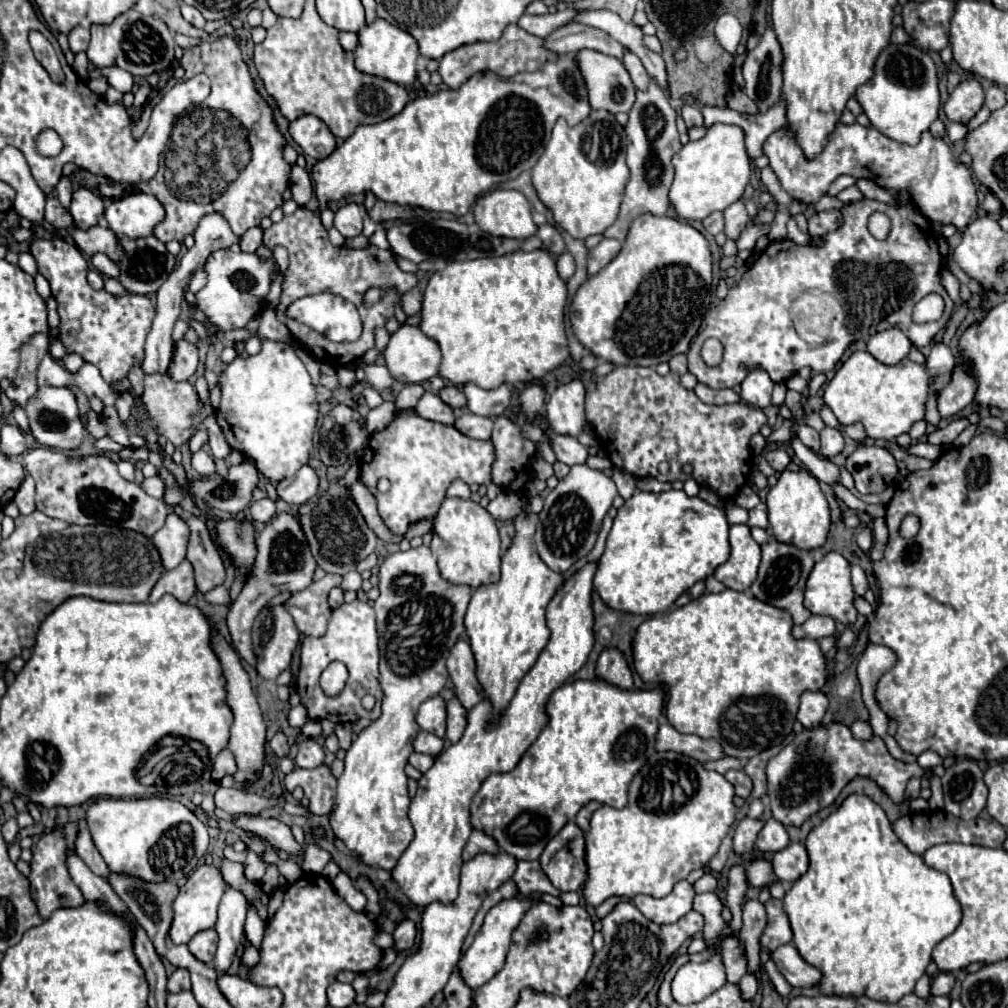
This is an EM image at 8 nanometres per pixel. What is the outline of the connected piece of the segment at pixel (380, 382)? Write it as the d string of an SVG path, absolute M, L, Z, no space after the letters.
M359 360L355 368L361 368L365 372L365 382L375 390L387 390L393 384L393 378L383 364L365 364L363 360Z

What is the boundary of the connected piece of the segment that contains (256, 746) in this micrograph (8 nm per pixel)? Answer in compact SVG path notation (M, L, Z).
M213 628L213 636L211 636L211 648L217 654L221 668L223 668L223 676L225 676L225 690L227 690L227 704L233 712L233 724L231 724L231 738L227 748L233 752L235 762L237 762L237 772L233 774L235 778L235 786L241 788L241 782L245 782L245 774L249 774L249 770L253 770L253 774L257 774L257 770L261 770L261 766L265 764L265 722L261 716L261 708L257 704L257 698L251 690L251 680L249 674L245 672L245 668L241 666L239 656L235 654L235 650L229 646L229 642Z

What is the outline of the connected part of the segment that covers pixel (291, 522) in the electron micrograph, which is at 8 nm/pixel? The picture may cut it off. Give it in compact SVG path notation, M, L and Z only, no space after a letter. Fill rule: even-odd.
M291 512L277 514L263 528L263 532L257 538L257 550L259 554L255 560L253 576L247 580L239 598L231 604L231 610L227 614L227 628L231 634L231 644L247 664L257 664L257 658L251 650L251 626L259 610L279 592L305 590L313 582L313 574L317 568L317 562L309 550L309 542L305 542L305 532L301 530L301 522L297 522L297 516Z

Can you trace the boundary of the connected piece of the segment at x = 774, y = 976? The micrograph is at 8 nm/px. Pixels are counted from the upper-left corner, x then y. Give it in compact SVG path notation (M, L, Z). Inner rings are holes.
M771 959L765 962L764 968L767 970L767 972L769 972L769 976L771 976L771 982L773 982L775 990L777 990L781 996L787 996L787 994L791 992L791 986L789 986L789 984L787 984L787 980L785 980L785 978L779 974L777 966L773 964Z

